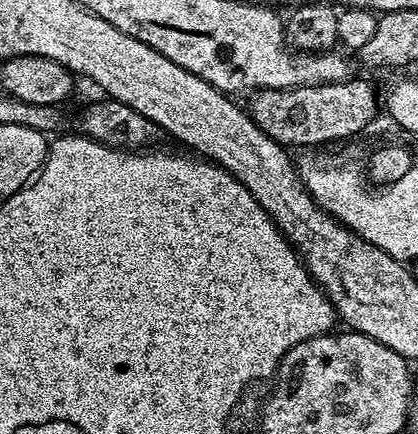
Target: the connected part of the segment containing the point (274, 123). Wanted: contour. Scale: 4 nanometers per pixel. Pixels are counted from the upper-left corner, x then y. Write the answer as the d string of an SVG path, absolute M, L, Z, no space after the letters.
M350 78L335 84L302 88L263 88L252 93L247 111L271 139L293 148L309 150L312 144L329 144L361 132L377 116L379 96L365 80Z

